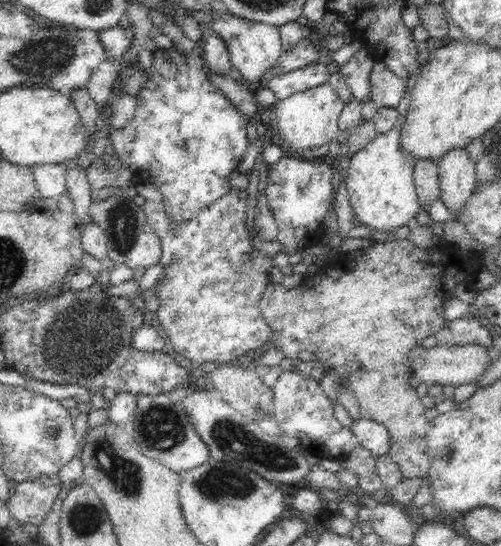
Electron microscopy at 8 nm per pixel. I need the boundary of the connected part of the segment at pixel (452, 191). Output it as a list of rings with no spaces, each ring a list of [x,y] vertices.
[[[454,148],[438,160],[438,178],[442,202],[452,214],[451,220],[457,220],[459,212],[468,202],[476,189],[475,170],[477,164],[470,158],[465,148]]]

